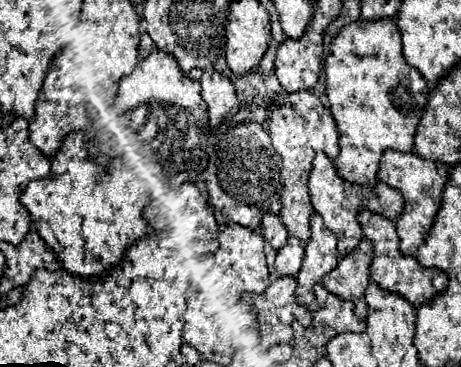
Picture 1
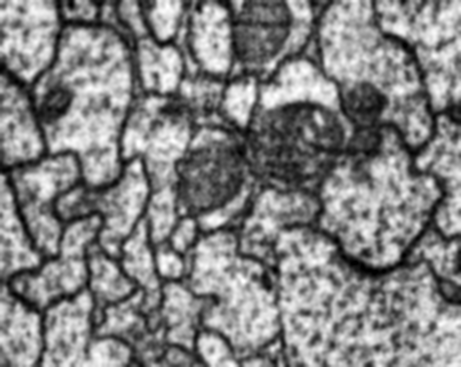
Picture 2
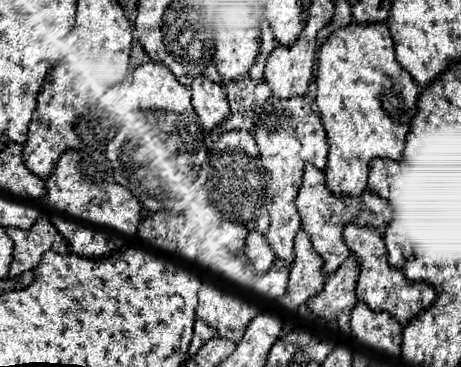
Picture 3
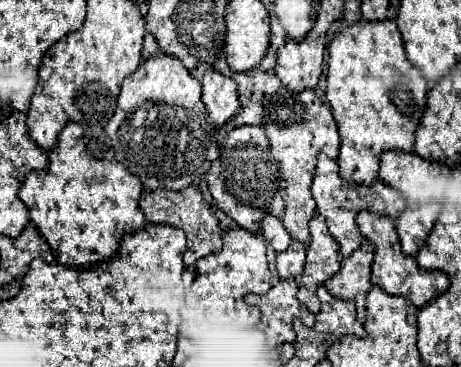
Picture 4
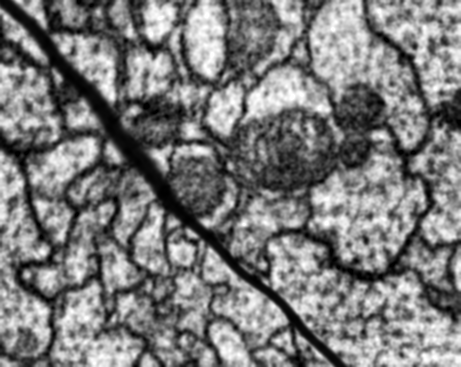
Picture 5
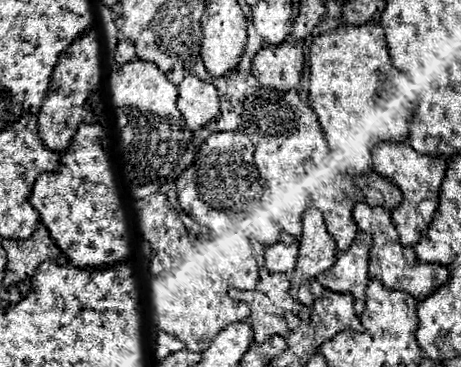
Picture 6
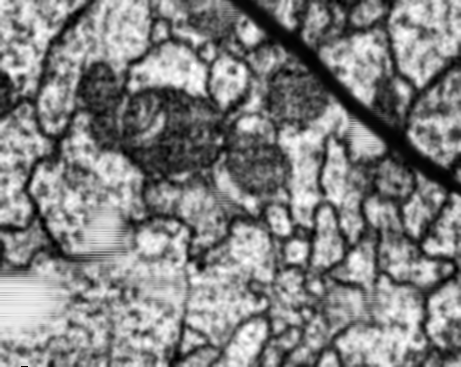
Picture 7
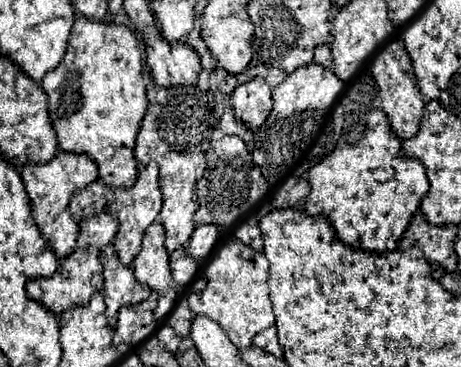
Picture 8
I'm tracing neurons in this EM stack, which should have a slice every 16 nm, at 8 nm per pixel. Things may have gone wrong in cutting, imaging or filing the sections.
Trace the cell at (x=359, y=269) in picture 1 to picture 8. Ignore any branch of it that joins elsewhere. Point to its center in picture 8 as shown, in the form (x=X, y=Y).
(x=119, y=288)

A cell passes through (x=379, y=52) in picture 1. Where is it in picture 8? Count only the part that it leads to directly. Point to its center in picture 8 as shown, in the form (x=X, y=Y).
(x=96, y=98)

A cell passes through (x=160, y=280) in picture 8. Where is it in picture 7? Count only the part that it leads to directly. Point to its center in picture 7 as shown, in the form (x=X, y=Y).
(x=329, y=249)

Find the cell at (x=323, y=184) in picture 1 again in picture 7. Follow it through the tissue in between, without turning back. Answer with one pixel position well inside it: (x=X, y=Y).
(x=345, y=188)

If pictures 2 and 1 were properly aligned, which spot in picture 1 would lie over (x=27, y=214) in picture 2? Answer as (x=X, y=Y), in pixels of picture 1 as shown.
(x=430, y=209)

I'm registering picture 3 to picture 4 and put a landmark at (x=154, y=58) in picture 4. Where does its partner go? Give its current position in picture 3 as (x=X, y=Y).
(x=142, y=65)

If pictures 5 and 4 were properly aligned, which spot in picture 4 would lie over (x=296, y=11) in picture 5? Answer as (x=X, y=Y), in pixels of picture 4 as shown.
(x=155, y=4)

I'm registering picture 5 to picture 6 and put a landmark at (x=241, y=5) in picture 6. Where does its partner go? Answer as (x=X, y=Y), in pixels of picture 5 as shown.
(x=189, y=5)

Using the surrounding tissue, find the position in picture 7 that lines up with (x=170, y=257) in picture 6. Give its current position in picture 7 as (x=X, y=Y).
(x=207, y=239)

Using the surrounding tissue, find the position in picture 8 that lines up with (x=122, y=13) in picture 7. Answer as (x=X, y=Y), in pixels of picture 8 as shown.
(x=362, y=39)

